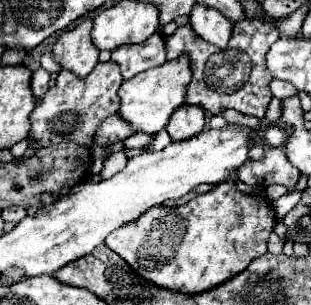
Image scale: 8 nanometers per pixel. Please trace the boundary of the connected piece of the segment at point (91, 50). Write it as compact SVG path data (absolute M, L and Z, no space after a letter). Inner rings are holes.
M86 18L74 30L60 34L54 44L54 50L52 50L54 60L62 68L74 72L80 78L88 76L90 70L98 64L100 50L92 42L92 36L90 36L92 26L94 26L94 22L90 18Z

